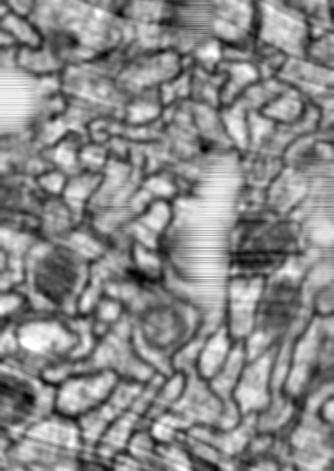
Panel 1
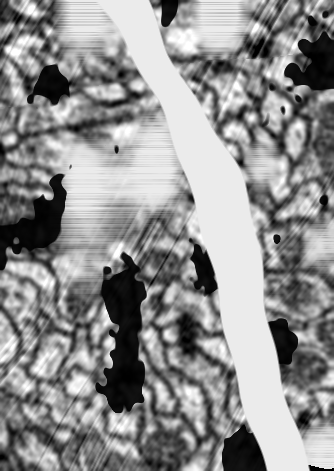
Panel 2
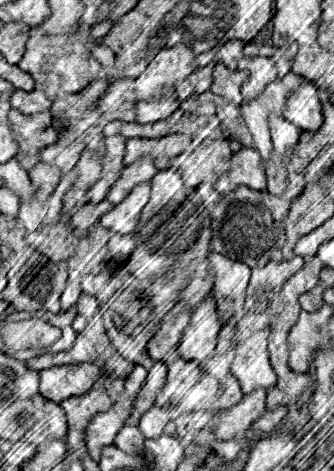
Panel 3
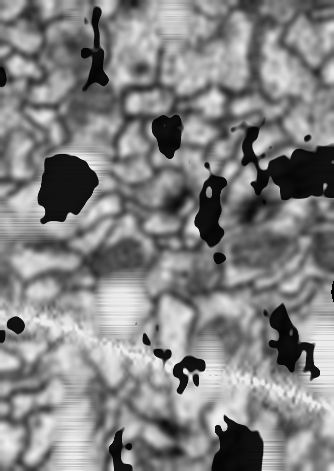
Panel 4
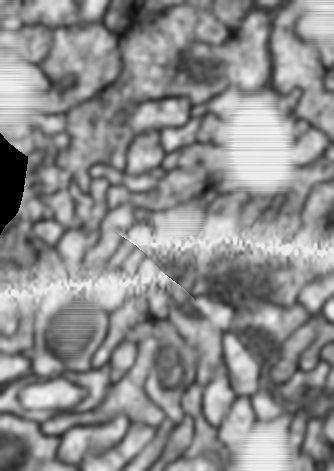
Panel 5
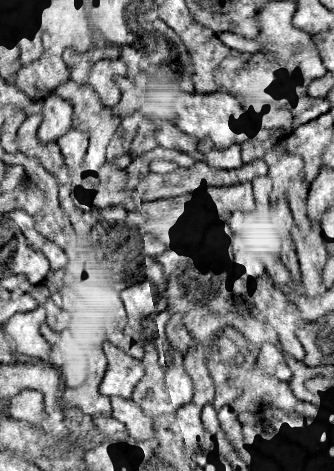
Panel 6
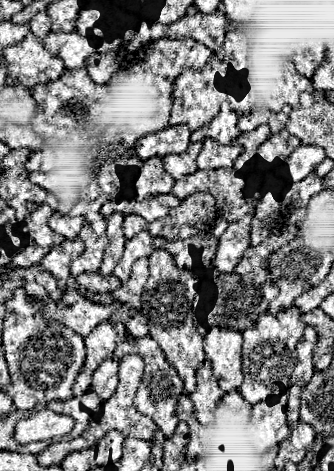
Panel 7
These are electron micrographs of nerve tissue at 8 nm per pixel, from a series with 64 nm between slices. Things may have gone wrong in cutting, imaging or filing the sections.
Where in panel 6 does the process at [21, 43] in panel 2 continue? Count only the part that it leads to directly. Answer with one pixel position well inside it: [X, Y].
[109, 94]

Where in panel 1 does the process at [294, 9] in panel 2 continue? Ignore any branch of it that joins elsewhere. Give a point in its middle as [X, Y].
[79, 26]

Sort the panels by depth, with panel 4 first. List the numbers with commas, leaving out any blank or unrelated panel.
4, 7, 5, 1, 3, 6, 2

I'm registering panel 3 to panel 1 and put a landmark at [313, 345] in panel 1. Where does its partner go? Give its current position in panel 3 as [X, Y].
[308, 333]

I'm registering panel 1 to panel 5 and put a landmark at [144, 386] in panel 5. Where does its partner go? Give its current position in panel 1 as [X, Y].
[130, 342]

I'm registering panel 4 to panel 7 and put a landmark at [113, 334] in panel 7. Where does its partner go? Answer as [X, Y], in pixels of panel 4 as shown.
[54, 285]

